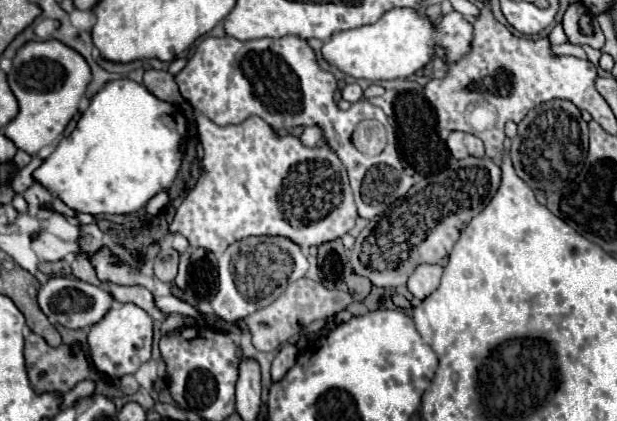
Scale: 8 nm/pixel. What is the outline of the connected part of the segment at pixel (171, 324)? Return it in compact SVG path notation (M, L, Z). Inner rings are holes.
M170 313L164 321L162 321L162 325L160 325L160 329L162 329L162 333L170 333L170 331L176 331L176 329L180 329L182 325L184 325L184 315L180 315L180 313Z

